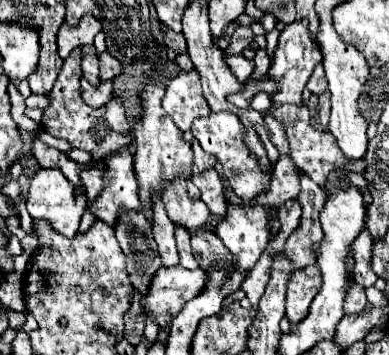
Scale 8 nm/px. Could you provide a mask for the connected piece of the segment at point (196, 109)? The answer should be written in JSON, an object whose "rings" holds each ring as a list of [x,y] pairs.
{"rings":[[[195,68],[191,72],[181,70],[169,82],[167,94],[165,94],[165,110],[173,114],[185,114],[185,116],[175,116],[175,120],[179,120],[177,124],[183,124],[179,128],[185,128],[185,130],[191,128],[191,122],[195,118],[209,114],[209,104],[201,92],[201,80]]]}

